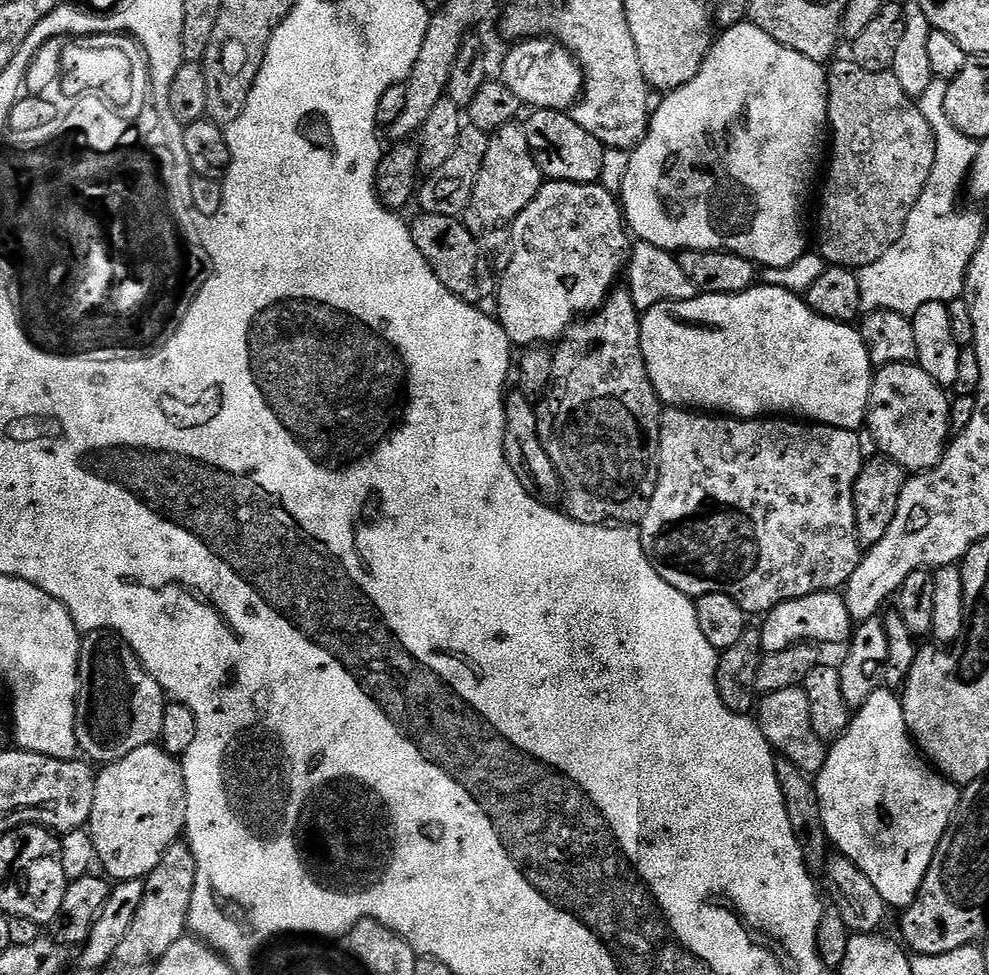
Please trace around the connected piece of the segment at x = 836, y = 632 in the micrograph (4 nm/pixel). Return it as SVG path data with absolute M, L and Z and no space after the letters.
M839 591L815 592L802 598L794 598L774 606L763 617L764 625L758 628L760 647L765 653L786 650L795 644L840 644L851 637L854 621Z

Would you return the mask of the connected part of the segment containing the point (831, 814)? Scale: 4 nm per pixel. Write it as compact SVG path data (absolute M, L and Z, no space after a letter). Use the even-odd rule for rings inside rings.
M881 686L877 692L870 694L870 698L866 698L864 705L853 715L852 723L849 724L846 734L842 734L842 738L828 748L828 757L822 766L822 770L815 777L815 781L818 802L822 810L822 822L828 835L829 845L838 850L839 855L845 856L850 862L854 862L858 866L858 870L862 870L862 874L866 874L866 878L870 878L870 882L874 882L874 887L878 890L878 894L882 894L884 903L889 909L903 910L912 905L916 901L916 896L920 893L920 887L926 878L926 870L930 870L930 862L934 858L942 838L948 832L948 825L951 824L953 816L956 815L956 807L960 804L962 792L957 785L937 771L922 755L921 749L912 739L912 733L906 726L906 714L901 697L893 689Z

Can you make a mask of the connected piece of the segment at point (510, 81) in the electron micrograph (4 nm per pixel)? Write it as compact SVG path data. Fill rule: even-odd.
M533 38L513 43L504 60L503 84L529 109L549 108L568 112L578 103L585 87L584 70L571 48L555 38ZM529 104L529 105L528 105Z

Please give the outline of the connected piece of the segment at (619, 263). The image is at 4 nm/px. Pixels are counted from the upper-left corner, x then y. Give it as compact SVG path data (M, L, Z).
M548 180L541 183L538 194L530 202L530 206L526 206L526 210L522 210L522 214L518 214L518 218L513 222L510 233L511 248L513 256L508 260L508 269L505 270L504 276L502 272L498 280L498 291L494 297L494 305L496 304L495 315L498 317L500 325L506 330L506 334L513 345L548 346L553 342L559 341L564 333L585 314L591 314L597 308L602 307L604 301L610 295L610 290L617 287L616 279L619 276L621 279L630 255L630 232L626 227L621 201L610 190L606 190L603 184L599 182L594 184L575 184L574 182L562 182L561 180Z

